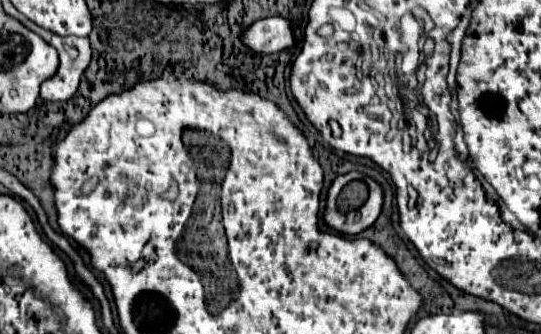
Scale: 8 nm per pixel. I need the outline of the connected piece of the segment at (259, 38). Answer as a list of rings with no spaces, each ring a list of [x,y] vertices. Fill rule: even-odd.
[[[265,17],[255,21],[245,33],[243,43],[257,53],[279,53],[293,45],[291,21],[285,17]]]

